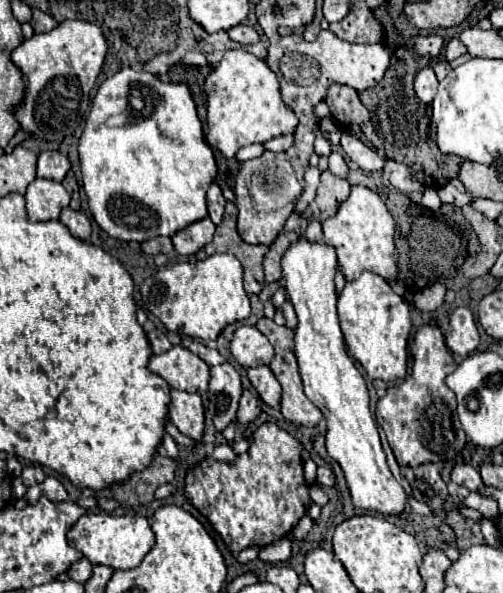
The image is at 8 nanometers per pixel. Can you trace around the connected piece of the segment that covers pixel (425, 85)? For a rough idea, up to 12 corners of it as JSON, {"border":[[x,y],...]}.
{"border":[[423,68],[415,78],[415,92],[423,104],[437,94],[433,68]]}

